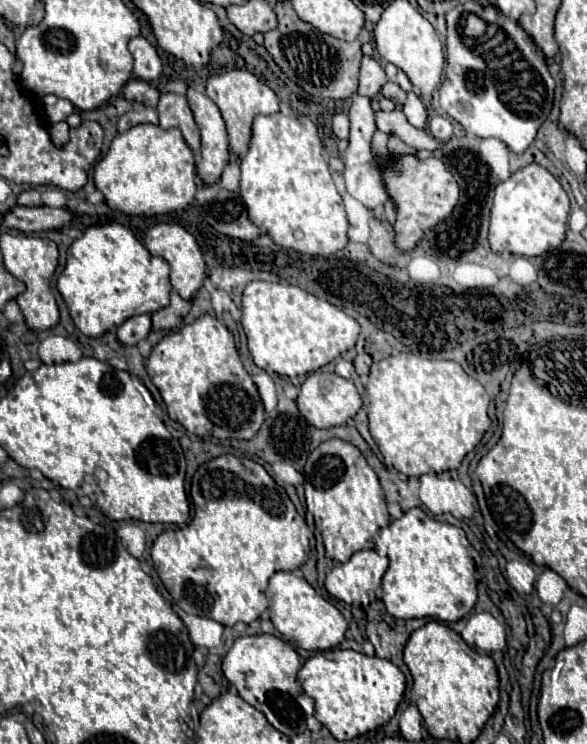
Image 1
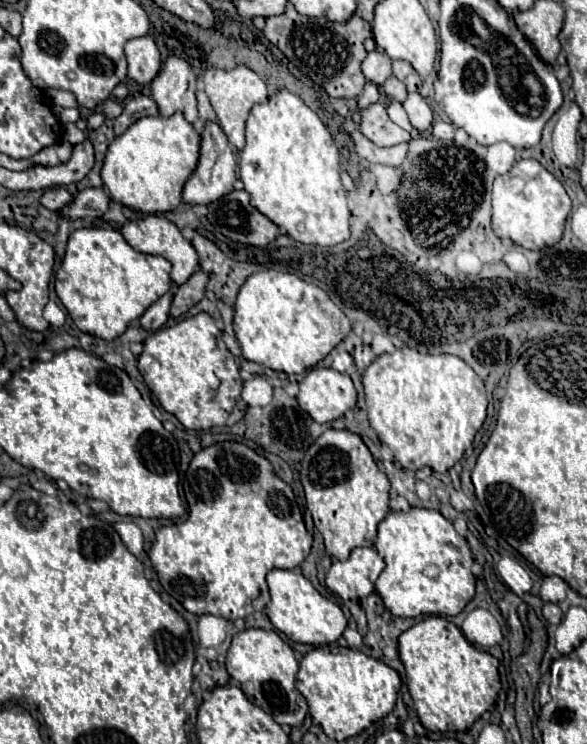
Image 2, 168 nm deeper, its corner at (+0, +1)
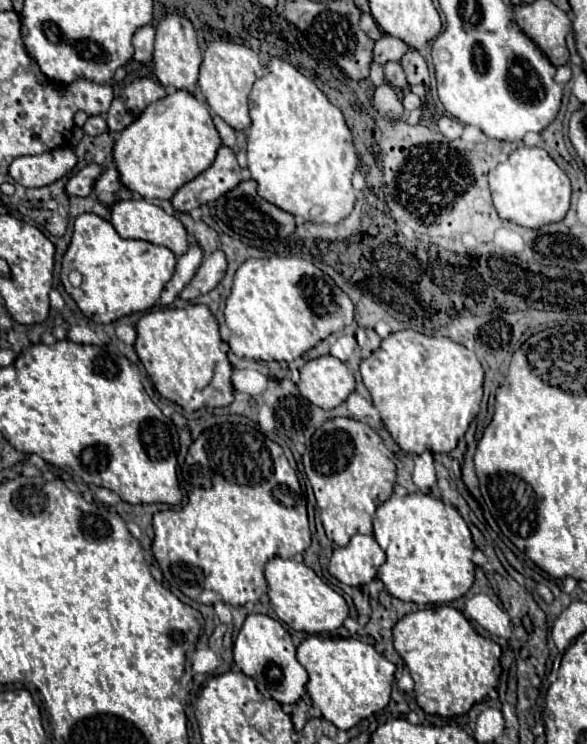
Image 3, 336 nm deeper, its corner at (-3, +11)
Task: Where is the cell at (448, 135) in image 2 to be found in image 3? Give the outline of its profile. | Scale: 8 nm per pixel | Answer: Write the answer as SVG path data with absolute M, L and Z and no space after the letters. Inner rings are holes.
M441 116L441 118L437 120L437 130L439 130L443 136L447 136L447 138L459 138L463 126L461 126L461 122L459 122L457 118L453 118L453 116Z

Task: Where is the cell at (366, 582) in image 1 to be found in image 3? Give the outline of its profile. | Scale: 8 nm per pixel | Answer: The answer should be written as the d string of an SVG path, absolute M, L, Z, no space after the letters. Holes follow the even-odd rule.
M355 534L347 546L335 548L329 562L329 574L347 586L363 586L377 576L383 562L385 552L375 538Z

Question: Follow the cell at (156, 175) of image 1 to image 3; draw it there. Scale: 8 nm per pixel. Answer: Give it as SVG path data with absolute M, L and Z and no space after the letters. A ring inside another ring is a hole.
M175 90L163 100L149 104L141 116L131 122L113 146L113 160L119 182L145 200L169 200L197 174L215 160L221 138L211 122L211 112L189 92Z

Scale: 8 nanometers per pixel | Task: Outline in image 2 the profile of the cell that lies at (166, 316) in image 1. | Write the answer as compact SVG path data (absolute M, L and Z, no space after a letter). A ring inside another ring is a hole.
M194 272L190 276L190 280L186 284L182 284L178 288L178 292L174 294L174 302L172 302L172 310L170 314L174 318L182 316L188 308L192 308L196 302L200 302L204 298L204 292L206 292L206 284L208 284L210 276L206 272Z

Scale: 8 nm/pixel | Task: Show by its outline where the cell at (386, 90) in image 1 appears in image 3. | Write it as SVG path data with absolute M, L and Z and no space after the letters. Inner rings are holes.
M389 62L383 66L385 70L385 78L387 82L393 86L393 88L399 88L399 90L405 90L409 84L407 84L407 78L405 78L405 72L401 68L399 62Z

